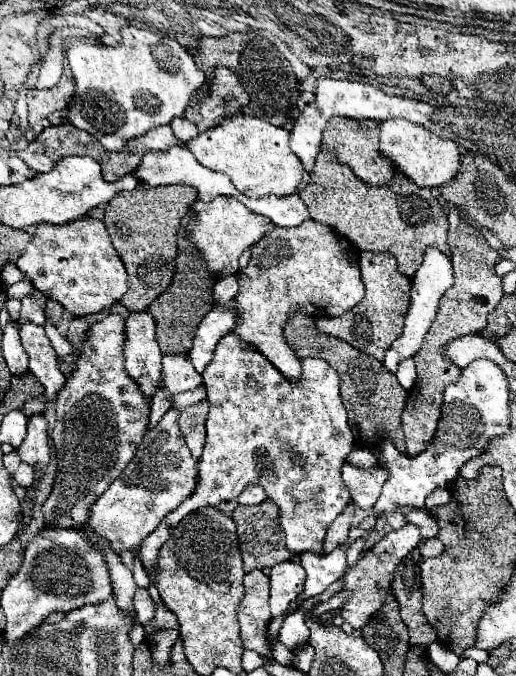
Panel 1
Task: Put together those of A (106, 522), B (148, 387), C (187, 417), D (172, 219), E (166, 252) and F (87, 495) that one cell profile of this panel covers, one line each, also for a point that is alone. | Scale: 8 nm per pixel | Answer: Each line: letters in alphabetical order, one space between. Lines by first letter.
A
B
C
D E
F

